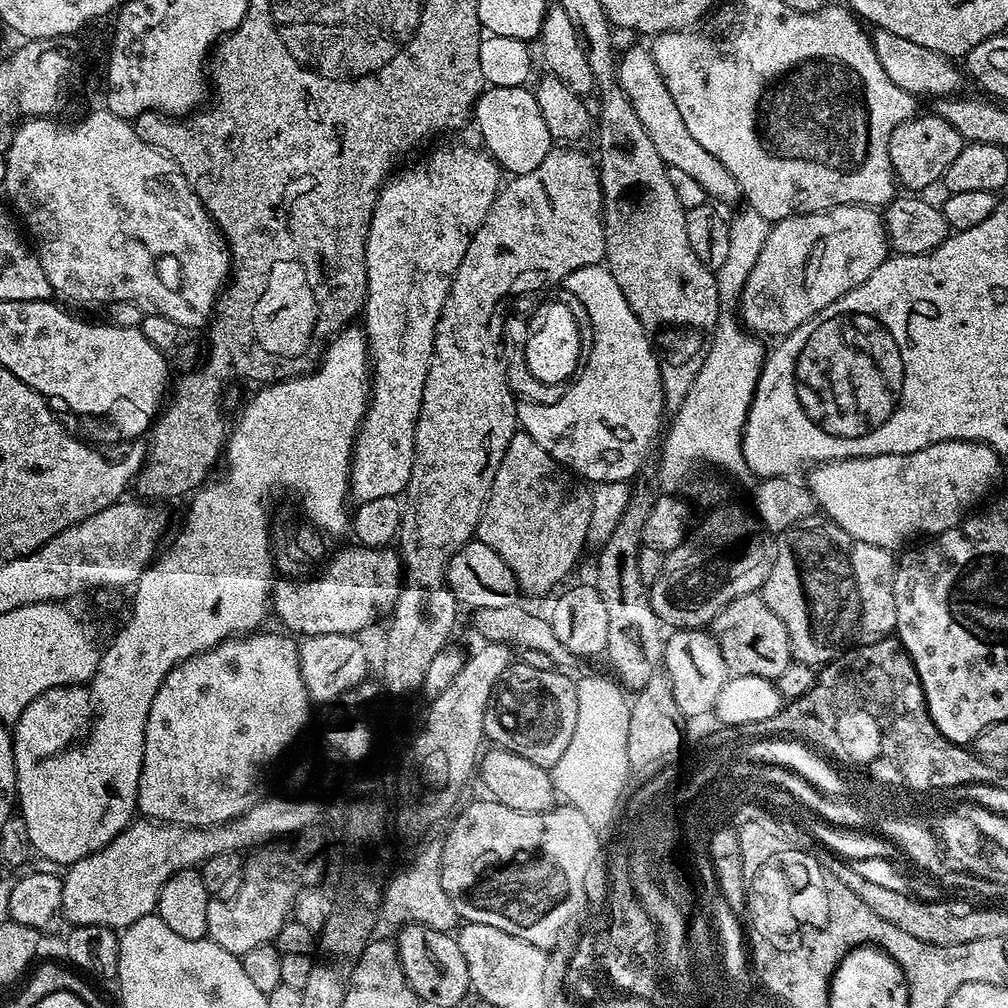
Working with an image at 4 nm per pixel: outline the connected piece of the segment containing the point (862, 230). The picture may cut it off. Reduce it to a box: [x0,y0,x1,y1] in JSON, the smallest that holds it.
[739,204,890,337]

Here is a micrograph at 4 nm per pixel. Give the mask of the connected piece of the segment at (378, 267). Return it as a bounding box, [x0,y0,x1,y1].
[350,144,502,504]

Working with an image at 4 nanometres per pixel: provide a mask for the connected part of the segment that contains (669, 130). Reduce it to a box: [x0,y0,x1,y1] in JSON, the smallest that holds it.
[616,47,741,205]

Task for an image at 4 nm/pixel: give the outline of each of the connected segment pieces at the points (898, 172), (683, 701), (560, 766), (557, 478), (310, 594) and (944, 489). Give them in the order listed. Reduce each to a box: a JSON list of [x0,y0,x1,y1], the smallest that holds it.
[[888,114,965,192],[662,628,730,718],[550,676,630,825],[476,430,593,596],[270,546,402,638],[806,440,1001,550]]

